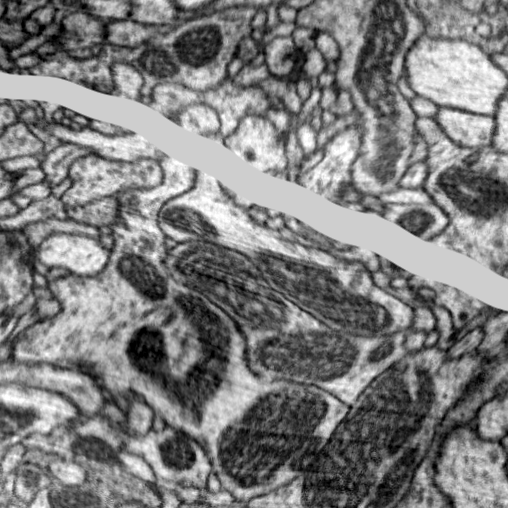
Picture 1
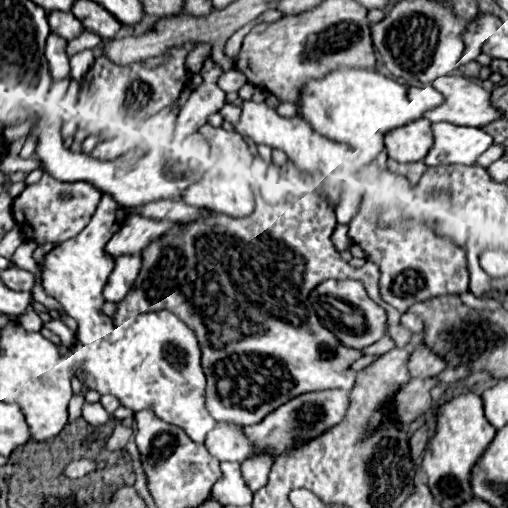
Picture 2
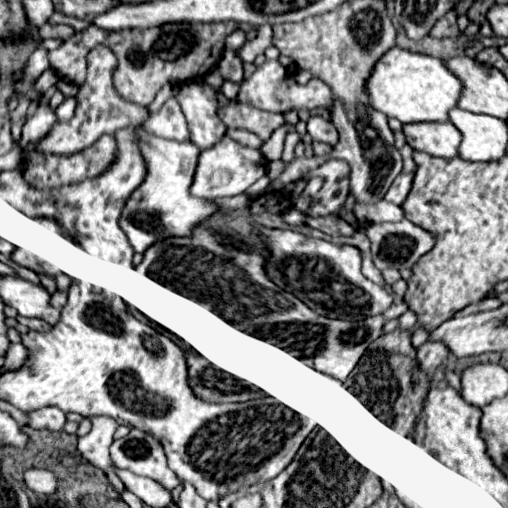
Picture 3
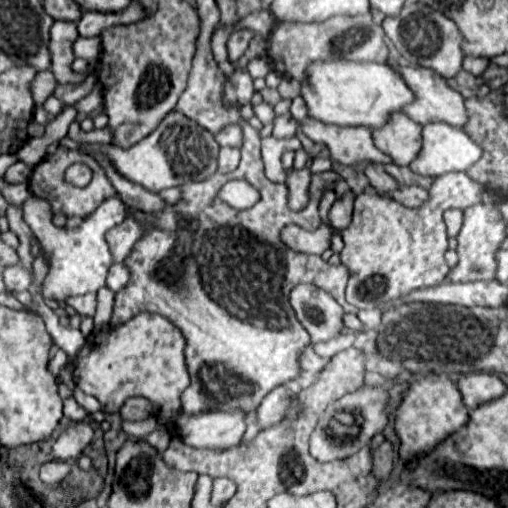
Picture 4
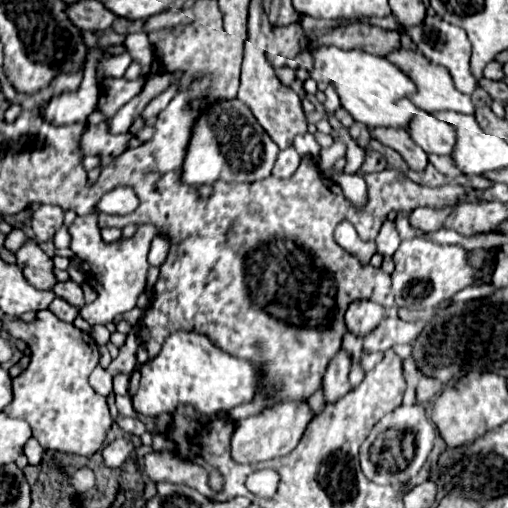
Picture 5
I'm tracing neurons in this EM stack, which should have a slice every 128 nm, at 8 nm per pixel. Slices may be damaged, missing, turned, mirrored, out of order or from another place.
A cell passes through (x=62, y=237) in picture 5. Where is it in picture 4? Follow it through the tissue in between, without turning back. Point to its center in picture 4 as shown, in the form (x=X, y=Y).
(x=14, y=193)

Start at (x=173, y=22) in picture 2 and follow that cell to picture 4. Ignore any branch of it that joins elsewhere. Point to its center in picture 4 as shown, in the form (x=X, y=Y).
(x=249, y=3)

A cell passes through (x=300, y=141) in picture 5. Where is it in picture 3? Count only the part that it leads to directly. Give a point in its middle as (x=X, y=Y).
(x=200, y=104)

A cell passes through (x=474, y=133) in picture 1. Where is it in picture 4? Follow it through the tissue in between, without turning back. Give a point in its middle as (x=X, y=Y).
(x=403, y=140)

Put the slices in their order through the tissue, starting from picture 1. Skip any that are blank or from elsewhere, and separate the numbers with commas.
1, 3, 2, 4, 5

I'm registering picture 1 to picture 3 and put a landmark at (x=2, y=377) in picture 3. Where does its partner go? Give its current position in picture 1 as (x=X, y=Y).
(x=18, y=335)

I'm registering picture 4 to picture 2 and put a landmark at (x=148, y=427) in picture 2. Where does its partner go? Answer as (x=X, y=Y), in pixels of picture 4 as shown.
(x=130, y=435)

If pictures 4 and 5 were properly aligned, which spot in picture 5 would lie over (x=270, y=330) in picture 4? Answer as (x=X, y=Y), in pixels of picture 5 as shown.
(x=325, y=335)

